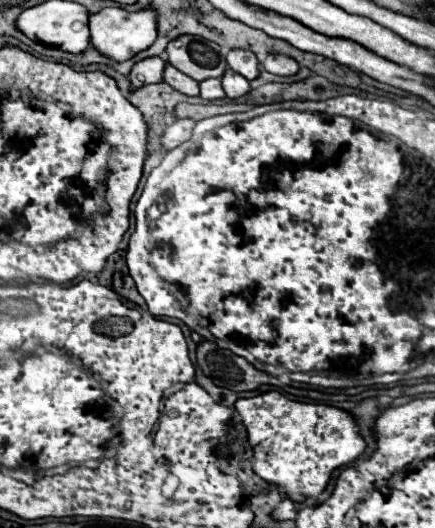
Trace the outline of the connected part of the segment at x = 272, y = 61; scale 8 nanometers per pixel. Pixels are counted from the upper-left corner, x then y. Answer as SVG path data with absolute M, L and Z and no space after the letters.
M269 54L263 60L263 68L277 76L295 76L299 72L299 64L293 58L283 54Z

